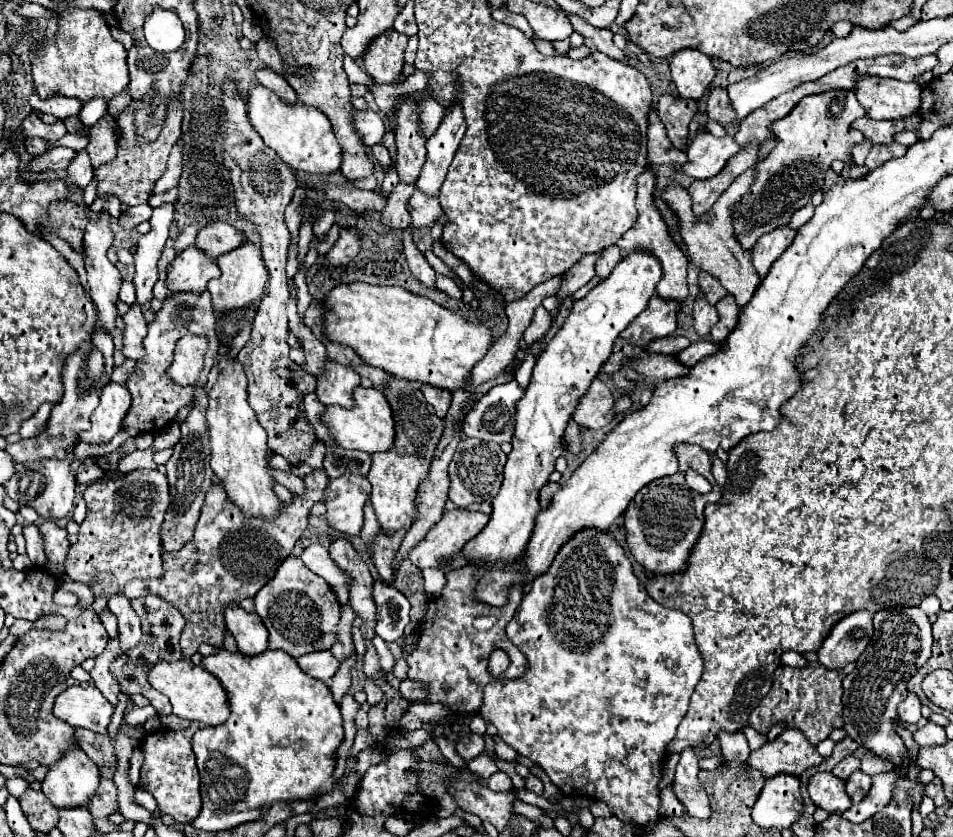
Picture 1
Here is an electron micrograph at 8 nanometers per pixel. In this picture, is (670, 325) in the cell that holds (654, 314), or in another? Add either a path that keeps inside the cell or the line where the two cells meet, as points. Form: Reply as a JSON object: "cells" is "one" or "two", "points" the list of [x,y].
{"cells":"one","points":[[662,325]]}

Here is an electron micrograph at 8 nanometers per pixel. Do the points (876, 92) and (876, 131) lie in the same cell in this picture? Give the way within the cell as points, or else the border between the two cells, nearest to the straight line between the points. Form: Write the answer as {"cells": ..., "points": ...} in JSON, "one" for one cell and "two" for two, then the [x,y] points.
{"cells":"two","points":[[867,115],[870,118],[879,121],[883,121],[883,119],[904,119]]}

